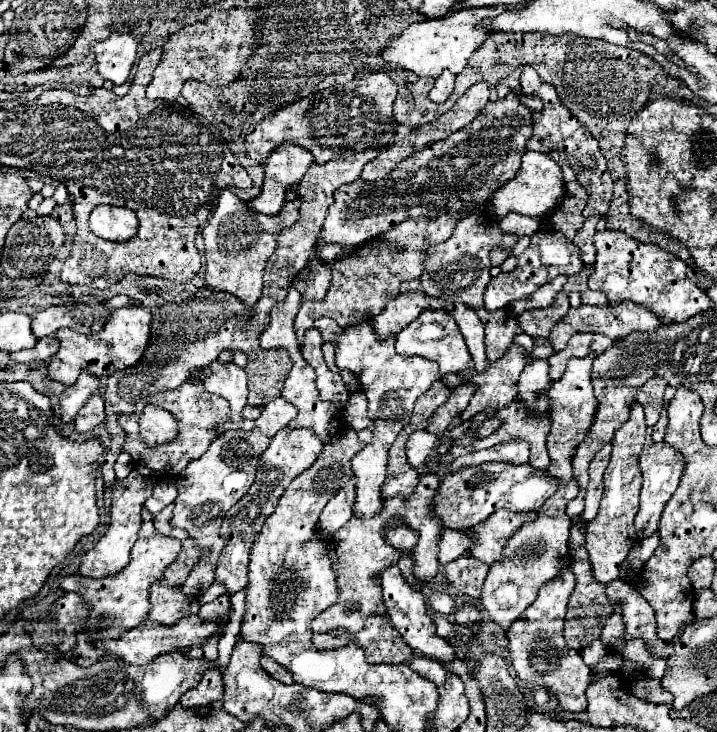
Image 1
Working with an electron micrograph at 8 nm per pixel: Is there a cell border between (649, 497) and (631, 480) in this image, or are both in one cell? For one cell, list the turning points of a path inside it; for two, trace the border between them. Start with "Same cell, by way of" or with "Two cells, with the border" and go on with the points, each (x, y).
Two cells, with the border (639, 539), (635, 527), (643, 484), (639, 457), (645, 448)

